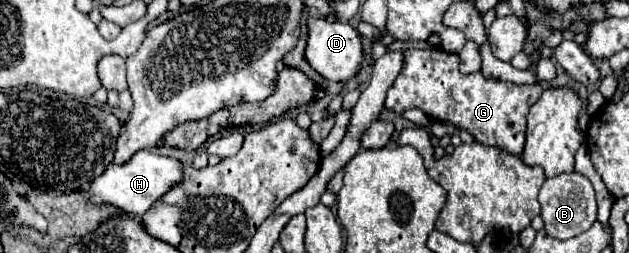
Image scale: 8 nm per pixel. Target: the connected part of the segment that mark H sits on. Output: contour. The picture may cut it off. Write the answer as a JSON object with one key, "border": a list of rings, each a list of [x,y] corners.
{"border":[[[148,149],[136,151],[132,155],[130,161],[116,165],[110,163],[106,167],[106,171],[96,177],[88,189],[88,201],[92,205],[114,205],[118,209],[122,209],[124,213],[134,213],[136,217],[142,217],[144,211],[148,211],[148,207],[160,199],[160,195],[164,195],[164,191],[168,191],[168,187],[180,183],[182,179],[182,163],[170,157],[162,157],[156,155]]]}

